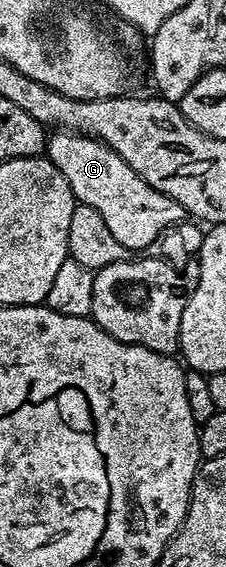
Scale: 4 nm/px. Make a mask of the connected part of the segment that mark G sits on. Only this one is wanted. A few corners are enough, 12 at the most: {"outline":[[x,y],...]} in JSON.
{"outline":[[50,132],[47,156],[127,251],[186,220],[95,137]]}

